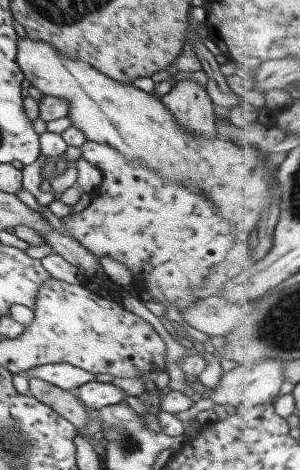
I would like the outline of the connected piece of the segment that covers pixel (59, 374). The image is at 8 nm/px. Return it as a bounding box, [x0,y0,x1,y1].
[20,362,96,392]

